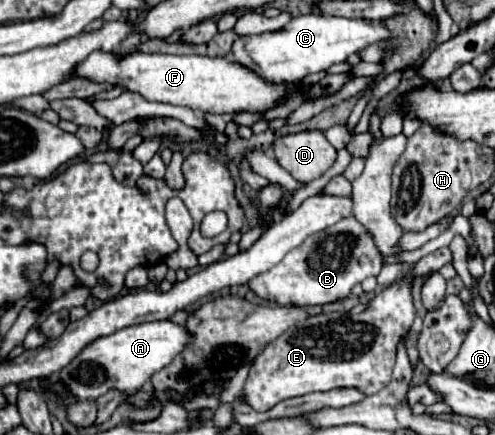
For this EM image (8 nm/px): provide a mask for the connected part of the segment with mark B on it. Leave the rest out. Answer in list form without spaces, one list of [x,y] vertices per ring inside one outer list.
[[[345,217],[321,233],[309,235],[297,249],[291,249],[281,263],[267,273],[253,277],[247,285],[263,301],[295,307],[321,307],[343,301],[351,289],[367,277],[377,277],[385,257],[377,249],[373,235],[355,219]]]

